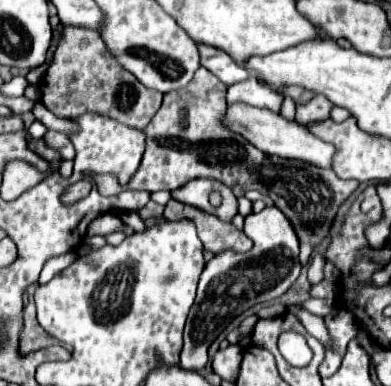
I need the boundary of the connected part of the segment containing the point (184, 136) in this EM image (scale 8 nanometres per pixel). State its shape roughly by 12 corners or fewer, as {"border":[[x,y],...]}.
{"border":[[205,67],[143,129],[135,189],[213,177],[269,195],[307,265],[355,179],[225,129]]}

